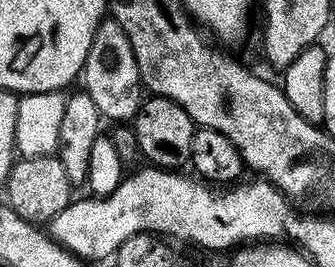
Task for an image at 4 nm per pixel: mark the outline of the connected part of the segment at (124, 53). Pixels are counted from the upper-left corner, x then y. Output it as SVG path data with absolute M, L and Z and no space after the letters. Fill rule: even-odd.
M111 16L101 20L99 28L94 32L94 40L90 44L90 52L86 52L86 64L82 71L83 93L94 100L101 119L112 124L128 124L135 119L142 101L142 83L138 72L138 60L134 60L134 48L130 48L130 40L126 40L126 32L122 32L122 24L118 24Z

